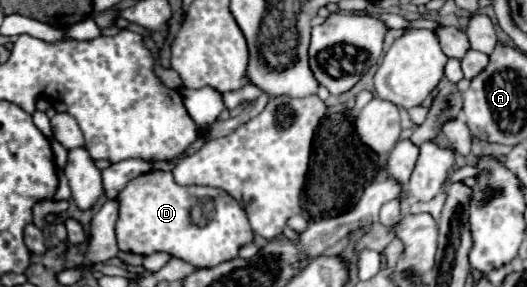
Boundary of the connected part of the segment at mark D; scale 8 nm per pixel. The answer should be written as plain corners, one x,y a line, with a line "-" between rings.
150,172
130,180
130,184
118,194
118,200
120,216
116,222
116,240
120,250
128,250
142,256
152,252
168,252
170,256
190,262
198,268
210,268
236,258
238,250
254,240
254,232
238,200
234,200
228,192
220,188
180,186
174,182
172,172

